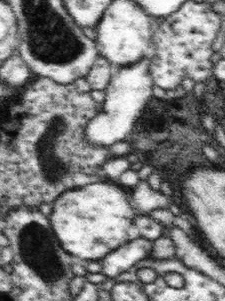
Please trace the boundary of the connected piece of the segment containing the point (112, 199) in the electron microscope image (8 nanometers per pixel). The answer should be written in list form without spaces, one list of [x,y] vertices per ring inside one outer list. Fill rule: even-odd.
[[[94,182],[60,194],[53,202],[50,223],[63,248],[76,261],[98,260],[129,241],[127,228],[136,212],[129,205],[129,194],[113,182]]]

